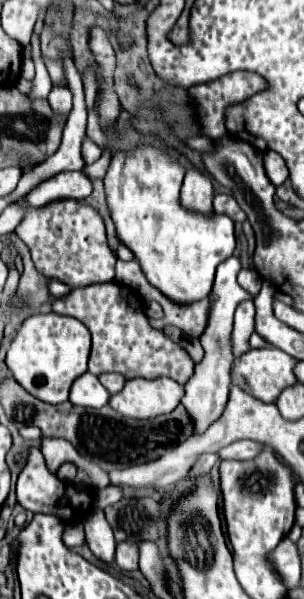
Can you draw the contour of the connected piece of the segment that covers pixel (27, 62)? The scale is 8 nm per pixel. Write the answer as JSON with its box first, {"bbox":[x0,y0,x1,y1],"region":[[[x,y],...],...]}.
{"bbox":[20,45,34,79],"region":[[[24,45],[22,55],[24,55],[24,63],[22,63],[22,73],[20,73],[20,75],[22,75],[24,79],[34,79],[34,63],[32,63],[32,55],[30,55],[28,45]]]}

